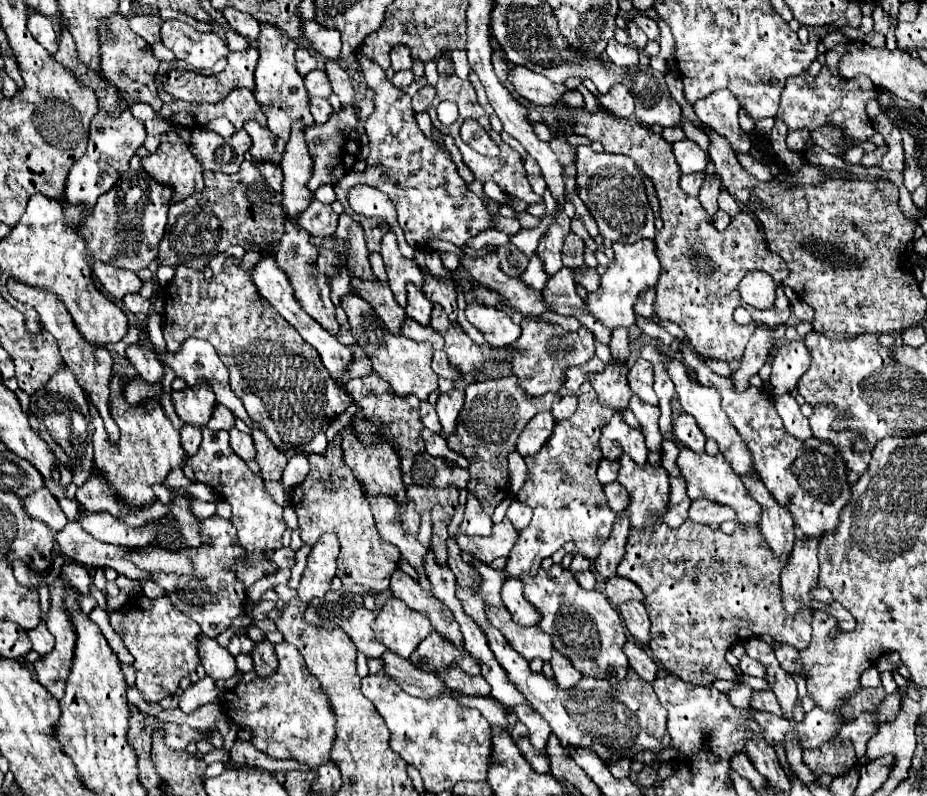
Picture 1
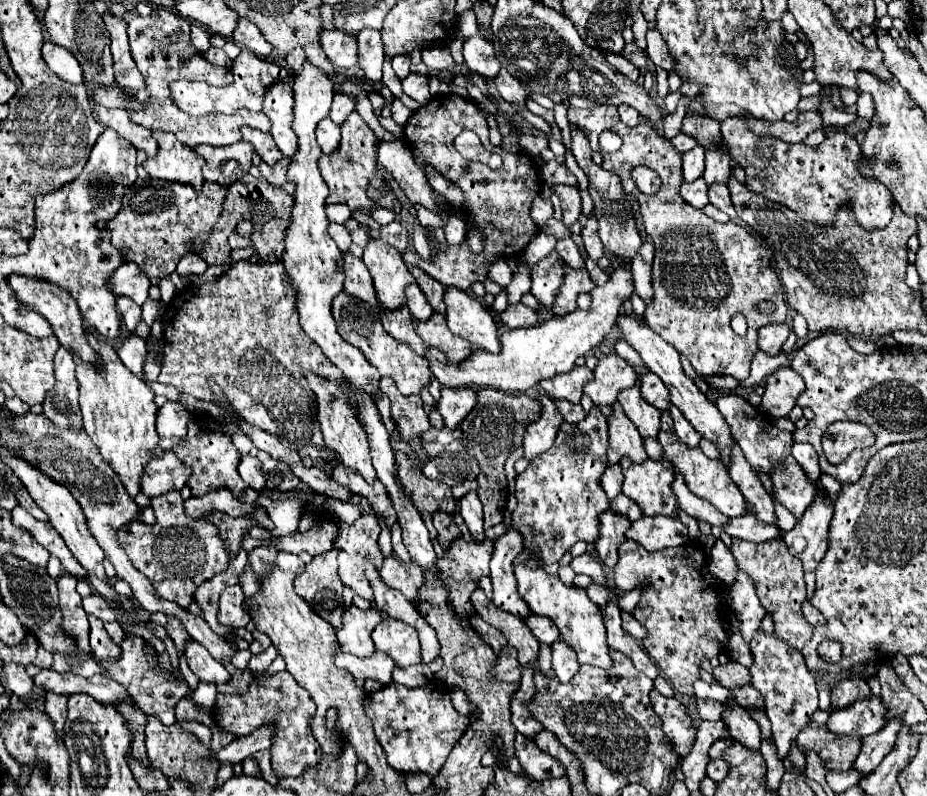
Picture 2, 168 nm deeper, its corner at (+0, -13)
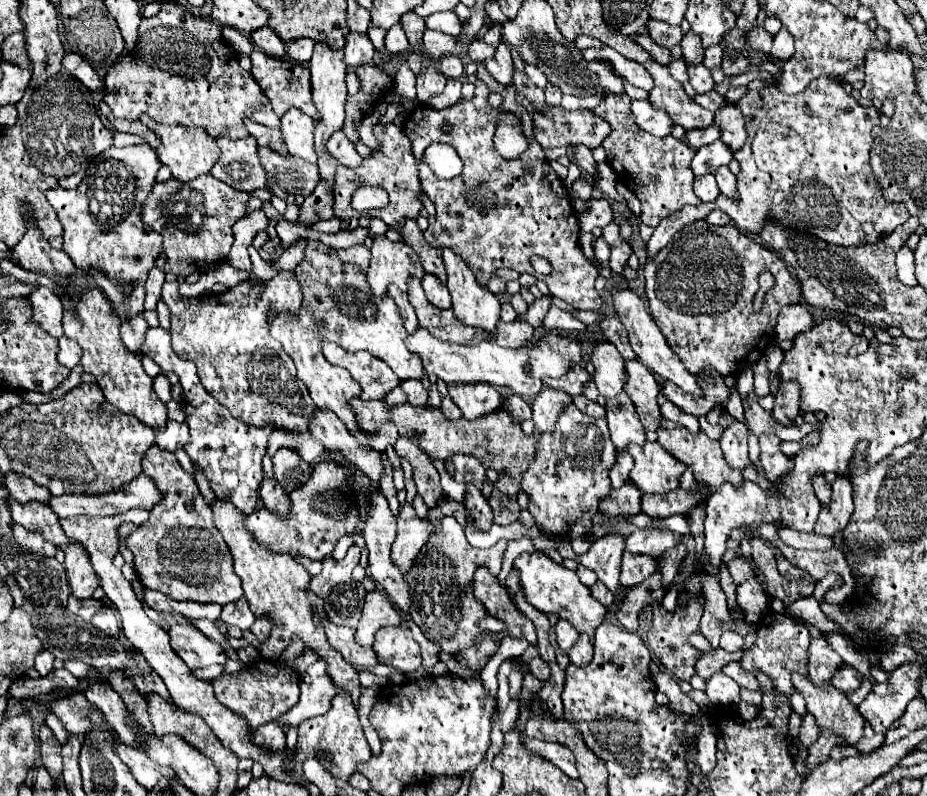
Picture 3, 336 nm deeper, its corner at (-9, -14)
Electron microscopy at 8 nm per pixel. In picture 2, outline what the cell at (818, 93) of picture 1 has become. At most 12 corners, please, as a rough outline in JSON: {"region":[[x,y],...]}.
{"region":[[869,93],[857,99],[857,115],[871,119],[875,115],[875,103]]}

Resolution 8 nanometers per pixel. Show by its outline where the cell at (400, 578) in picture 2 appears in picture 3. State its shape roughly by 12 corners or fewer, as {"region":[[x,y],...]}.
{"region":[[410,504],[398,516],[392,562],[402,574],[414,566],[430,532]]}

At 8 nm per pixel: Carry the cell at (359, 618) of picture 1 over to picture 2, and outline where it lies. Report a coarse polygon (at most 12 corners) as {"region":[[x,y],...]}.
{"region":[[347,607],[337,631],[341,649],[357,657],[375,651],[371,631],[381,621],[373,607]]}

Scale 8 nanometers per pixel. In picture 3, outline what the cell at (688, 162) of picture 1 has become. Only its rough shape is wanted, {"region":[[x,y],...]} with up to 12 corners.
{"region":[[720,140],[702,146],[694,160],[696,178],[716,172],[732,160]]}

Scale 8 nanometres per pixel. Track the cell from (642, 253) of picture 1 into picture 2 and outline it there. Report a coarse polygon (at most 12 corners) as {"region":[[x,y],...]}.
{"region":[[615,269],[587,311],[507,329],[499,353],[451,363],[427,347],[443,387],[525,393],[569,373],[613,329],[633,291]]}

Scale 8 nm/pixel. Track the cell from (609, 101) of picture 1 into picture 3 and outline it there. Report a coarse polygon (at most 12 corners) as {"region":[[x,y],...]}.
{"region":[[632,100],[636,124],[654,136],[668,136],[672,120],[650,100]]}

